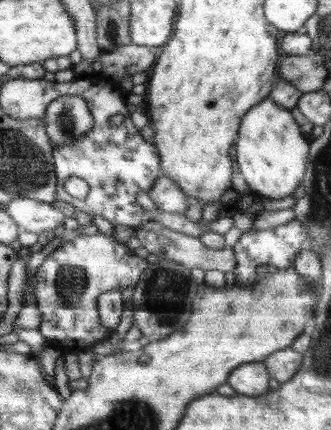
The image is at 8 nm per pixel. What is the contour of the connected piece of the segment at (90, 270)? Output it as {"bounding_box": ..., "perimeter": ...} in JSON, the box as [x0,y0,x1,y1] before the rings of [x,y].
{"bounding_box":[25,235,148,354],"perimeter":[[[79,235],[72,241],[61,244],[44,259],[37,270],[34,281],[29,279],[27,270],[25,294],[34,294],[41,313],[38,330],[45,342],[64,350],[66,353],[78,354],[92,350],[100,341],[112,337],[114,330],[100,323],[98,297],[106,291],[124,291],[134,287],[145,271],[148,263],[130,252],[112,237],[96,235]]]}

